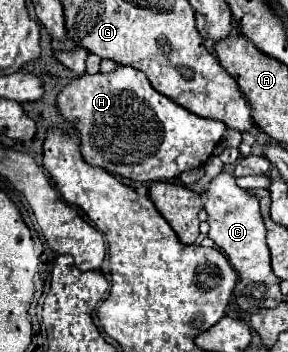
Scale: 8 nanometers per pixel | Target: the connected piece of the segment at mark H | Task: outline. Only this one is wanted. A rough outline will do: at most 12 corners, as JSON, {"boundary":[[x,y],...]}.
{"boundary":[[130,66],[56,108],[88,164],[134,182],[206,164],[226,124]]}

